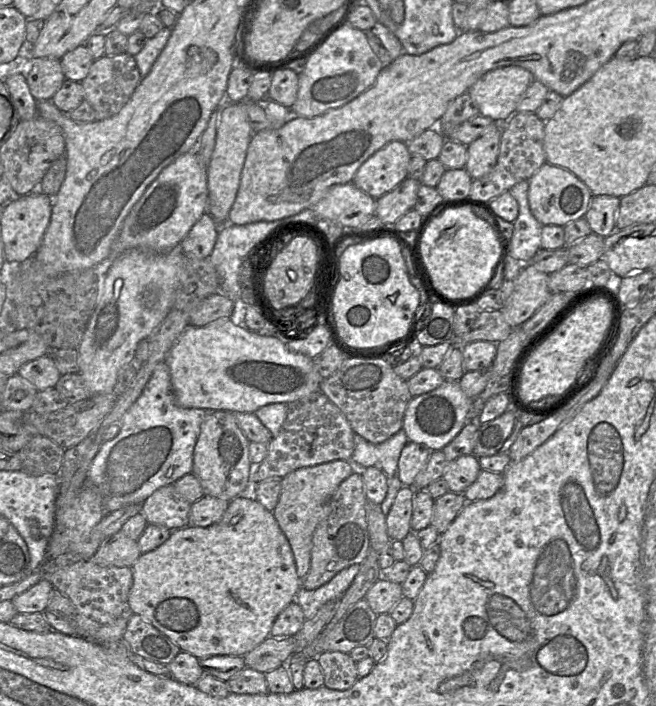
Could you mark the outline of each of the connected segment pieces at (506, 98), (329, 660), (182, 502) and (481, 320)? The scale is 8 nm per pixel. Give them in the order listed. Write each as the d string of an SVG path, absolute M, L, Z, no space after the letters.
M504 66L485 73L467 93L481 115L496 123L505 123L517 112L521 96L534 80L534 76L520 66Z
M325 651L317 657L324 675L324 686L346 690L354 685L359 676L356 662L349 653Z
M173 484L154 491L140 507L148 524L174 531L188 525L191 504L182 497Z
M481 311L473 328L462 337L456 337L452 343L454 346L462 346L475 341L499 343L506 339L512 330L502 311Z

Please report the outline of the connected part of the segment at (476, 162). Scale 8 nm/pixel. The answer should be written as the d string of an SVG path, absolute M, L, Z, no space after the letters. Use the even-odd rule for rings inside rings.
M488 130L467 145L465 169L477 179L488 174L495 166L500 149L501 130Z

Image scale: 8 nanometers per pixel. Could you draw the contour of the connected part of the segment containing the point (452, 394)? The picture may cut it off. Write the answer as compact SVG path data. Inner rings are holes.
M445 381L428 393L412 397L406 407L402 426L408 441L424 444L431 451L442 450L470 421L471 401L472 398L465 394L458 381Z

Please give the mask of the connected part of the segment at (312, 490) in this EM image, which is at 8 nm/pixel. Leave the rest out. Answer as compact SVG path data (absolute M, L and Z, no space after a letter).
M334 460L315 466L299 468L281 479L280 497L272 513L289 541L295 559L296 572L300 579L303 579L309 572L313 533L318 524L329 515L332 495L339 485L356 470L359 469L356 469L350 461Z

